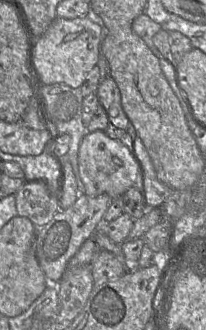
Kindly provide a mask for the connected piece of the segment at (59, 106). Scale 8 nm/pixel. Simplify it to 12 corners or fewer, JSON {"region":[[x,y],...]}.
{"region":[[44,85],[41,97],[52,139],[71,136],[66,160],[79,194],[81,142],[89,132],[82,119],[80,88]]}

